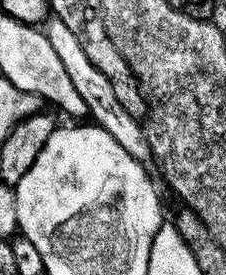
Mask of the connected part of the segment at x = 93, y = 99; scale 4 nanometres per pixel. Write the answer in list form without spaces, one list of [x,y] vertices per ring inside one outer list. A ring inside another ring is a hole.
[[[55,16],[51,17],[47,24],[46,33],[49,36],[52,48],[58,53],[60,60],[63,61],[64,68],[67,69],[68,76],[71,77],[72,84],[76,87],[76,92],[79,92],[80,96],[83,97],[91,119],[108,131],[109,135],[134,159],[143,164],[147,163],[151,157],[145,129],[134,116],[128,114],[122,108],[106,76],[88,60],[79,35],[74,34],[70,28],[64,25],[62,20]]]

